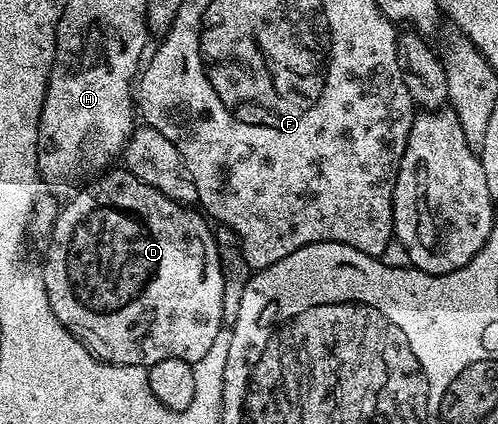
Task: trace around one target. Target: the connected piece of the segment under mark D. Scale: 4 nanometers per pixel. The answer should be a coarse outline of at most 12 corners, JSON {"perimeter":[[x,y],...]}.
{"perimeter":[[135,174],[62,207],[41,277],[106,364],[196,365],[210,221]]}

